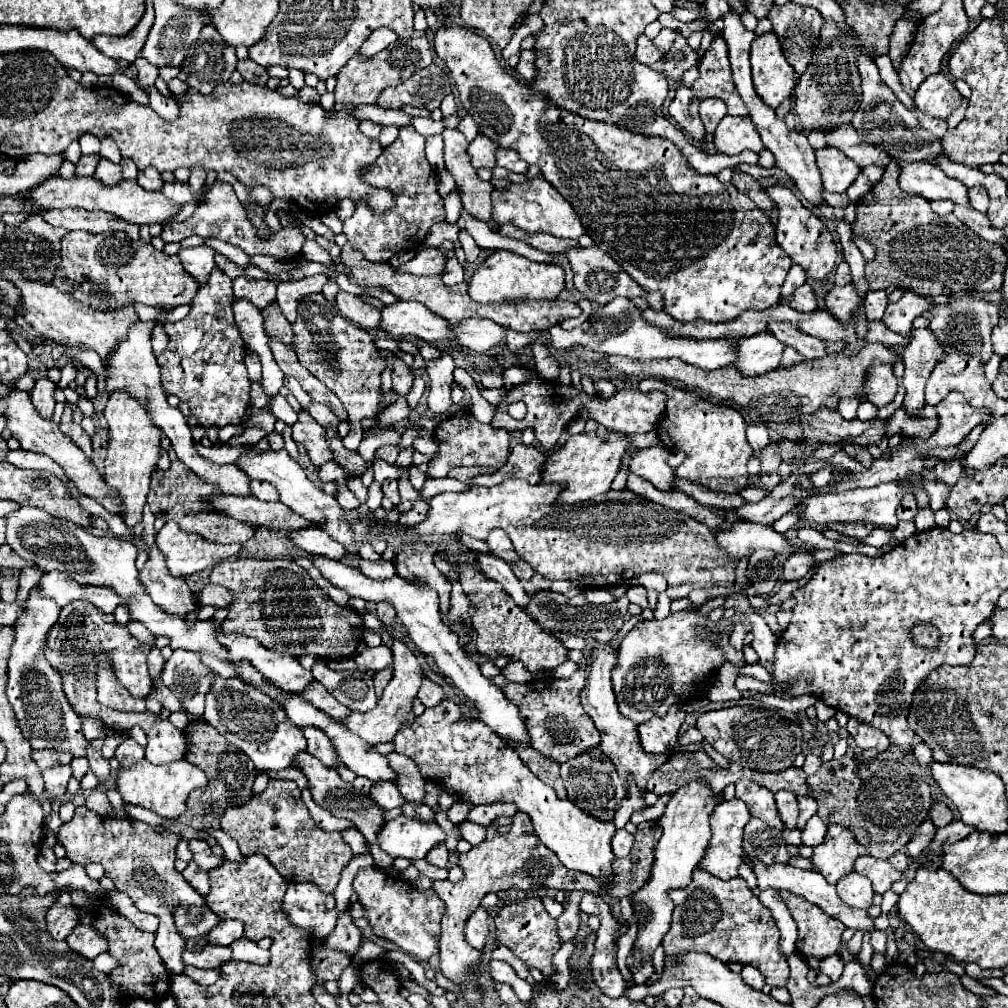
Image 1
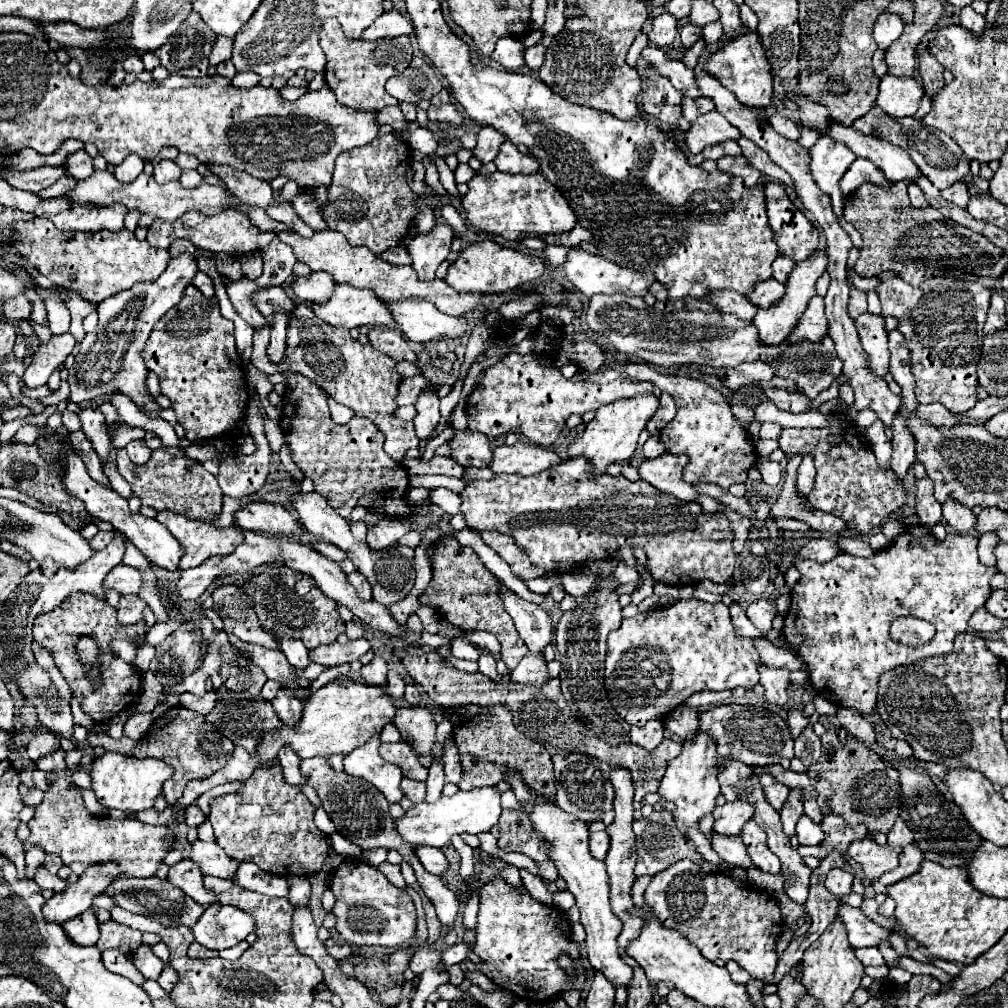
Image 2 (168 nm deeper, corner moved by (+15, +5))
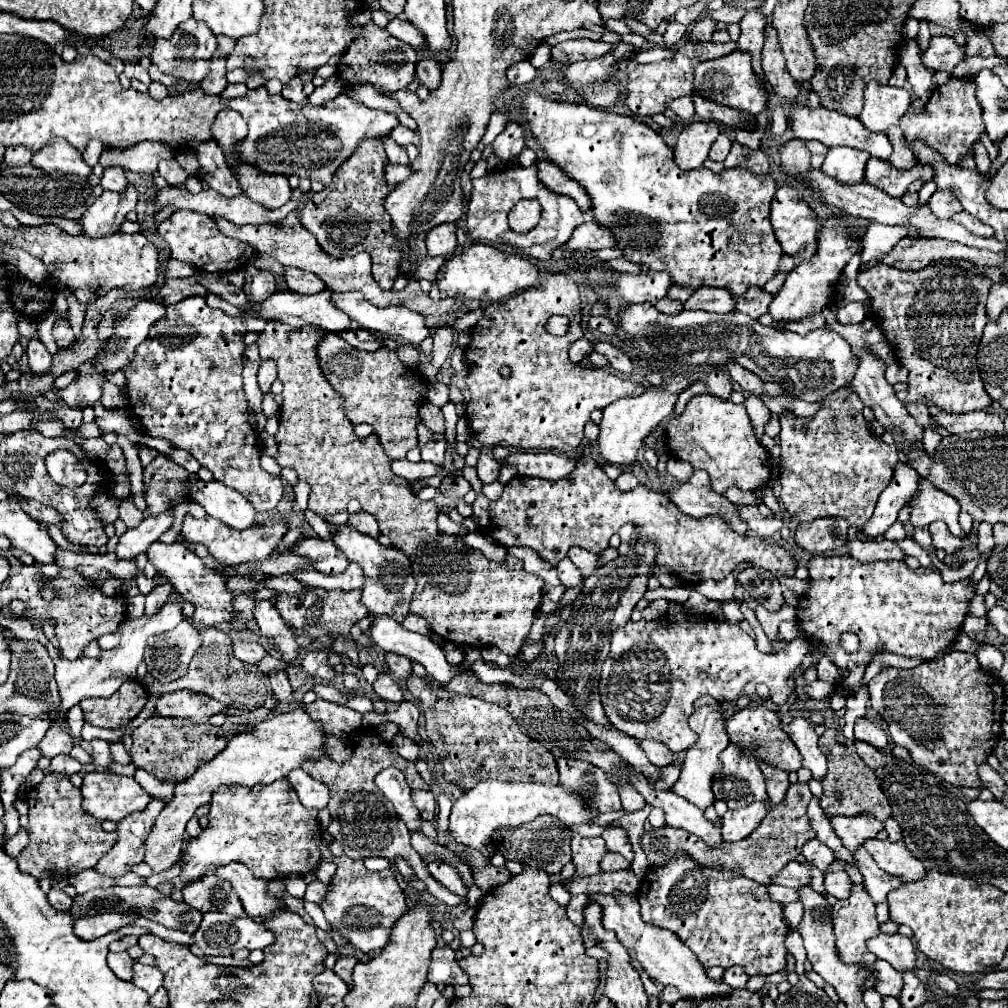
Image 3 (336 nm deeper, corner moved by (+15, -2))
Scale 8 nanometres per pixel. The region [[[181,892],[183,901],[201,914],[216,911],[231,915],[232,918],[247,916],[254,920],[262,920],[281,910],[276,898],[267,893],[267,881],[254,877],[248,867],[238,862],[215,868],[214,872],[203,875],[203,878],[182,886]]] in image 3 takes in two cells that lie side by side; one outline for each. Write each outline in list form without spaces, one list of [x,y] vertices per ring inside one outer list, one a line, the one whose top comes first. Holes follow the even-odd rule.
[[[228,863],[215,868],[213,873],[231,884],[232,890],[244,906],[245,916],[262,920],[281,910],[276,898],[267,893],[267,881],[254,877],[242,863]]]
[[[213,872],[182,886],[181,892],[183,901],[201,914],[216,911],[232,918],[245,917],[244,906],[231,884]]]

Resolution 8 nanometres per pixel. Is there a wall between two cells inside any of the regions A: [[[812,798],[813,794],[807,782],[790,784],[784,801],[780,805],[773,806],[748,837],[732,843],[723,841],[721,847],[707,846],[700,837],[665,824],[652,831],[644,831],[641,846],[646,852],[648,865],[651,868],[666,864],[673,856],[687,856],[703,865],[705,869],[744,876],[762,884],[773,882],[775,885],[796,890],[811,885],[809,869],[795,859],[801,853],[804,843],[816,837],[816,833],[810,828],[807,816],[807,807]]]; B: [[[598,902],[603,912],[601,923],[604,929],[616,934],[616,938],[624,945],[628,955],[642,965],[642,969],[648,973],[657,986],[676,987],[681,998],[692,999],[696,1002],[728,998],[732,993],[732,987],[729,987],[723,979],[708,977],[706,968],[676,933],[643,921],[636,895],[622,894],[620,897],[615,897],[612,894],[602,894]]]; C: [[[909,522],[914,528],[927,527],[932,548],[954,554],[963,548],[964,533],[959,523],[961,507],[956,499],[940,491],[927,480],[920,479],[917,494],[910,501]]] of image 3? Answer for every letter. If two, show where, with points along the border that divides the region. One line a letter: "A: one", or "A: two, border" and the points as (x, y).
A: two, border (794, 860), (790, 860), (771, 879), (772, 881)
B: one
C: two, border (927, 525), (934, 520), (940, 519), (945, 523), (948, 531), (961, 540)

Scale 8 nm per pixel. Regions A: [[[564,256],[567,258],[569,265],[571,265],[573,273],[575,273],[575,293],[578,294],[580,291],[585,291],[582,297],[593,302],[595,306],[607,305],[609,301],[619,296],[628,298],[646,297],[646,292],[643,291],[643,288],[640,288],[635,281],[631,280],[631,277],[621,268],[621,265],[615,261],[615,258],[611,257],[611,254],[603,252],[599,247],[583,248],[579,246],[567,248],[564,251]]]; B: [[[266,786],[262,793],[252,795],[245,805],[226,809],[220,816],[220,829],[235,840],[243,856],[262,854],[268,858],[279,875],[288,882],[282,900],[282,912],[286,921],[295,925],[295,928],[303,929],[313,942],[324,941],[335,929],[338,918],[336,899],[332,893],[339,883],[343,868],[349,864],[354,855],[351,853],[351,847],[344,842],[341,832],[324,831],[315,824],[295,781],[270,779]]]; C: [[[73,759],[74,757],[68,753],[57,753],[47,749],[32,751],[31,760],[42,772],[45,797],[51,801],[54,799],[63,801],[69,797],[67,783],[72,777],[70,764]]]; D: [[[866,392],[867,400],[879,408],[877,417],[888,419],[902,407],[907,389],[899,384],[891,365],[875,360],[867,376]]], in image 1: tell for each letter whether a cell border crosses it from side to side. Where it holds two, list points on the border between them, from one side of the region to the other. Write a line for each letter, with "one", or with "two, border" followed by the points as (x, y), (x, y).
A: one
B: two, border (288, 884), (291, 882), (308, 881), (323, 892), (331, 894)
C: two, border (69, 765), (58, 764), (54, 767), (47, 767), (42, 772)
D: two, border (899, 384), (892, 397), (893, 399), (879, 408)

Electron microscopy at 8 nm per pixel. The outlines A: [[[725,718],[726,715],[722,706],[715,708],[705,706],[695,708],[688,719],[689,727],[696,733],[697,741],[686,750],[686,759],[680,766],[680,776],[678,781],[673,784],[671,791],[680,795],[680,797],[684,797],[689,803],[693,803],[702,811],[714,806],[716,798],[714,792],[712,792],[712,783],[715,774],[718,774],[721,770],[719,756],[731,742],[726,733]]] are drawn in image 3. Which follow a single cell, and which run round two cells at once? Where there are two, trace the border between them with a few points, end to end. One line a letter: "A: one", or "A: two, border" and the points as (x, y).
A: one

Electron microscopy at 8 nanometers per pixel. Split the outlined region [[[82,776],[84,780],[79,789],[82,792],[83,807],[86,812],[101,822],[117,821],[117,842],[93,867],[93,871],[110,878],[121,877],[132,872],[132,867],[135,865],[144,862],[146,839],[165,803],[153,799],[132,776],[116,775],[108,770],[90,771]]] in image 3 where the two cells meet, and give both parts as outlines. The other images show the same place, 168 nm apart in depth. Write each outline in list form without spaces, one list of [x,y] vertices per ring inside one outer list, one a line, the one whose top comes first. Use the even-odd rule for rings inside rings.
[[[108,770],[90,771],[82,776],[84,780],[79,789],[82,792],[83,807],[86,812],[101,822],[103,820],[121,821],[128,815],[144,810],[152,799],[152,796],[132,776],[116,775]]]
[[[152,798],[144,810],[137,811],[136,814],[128,815],[121,821],[117,821],[117,842],[93,867],[93,871],[96,871],[98,875],[110,878],[121,877],[121,875],[132,872],[132,867],[135,865],[144,862],[146,839],[164,807],[165,803],[163,801]]]

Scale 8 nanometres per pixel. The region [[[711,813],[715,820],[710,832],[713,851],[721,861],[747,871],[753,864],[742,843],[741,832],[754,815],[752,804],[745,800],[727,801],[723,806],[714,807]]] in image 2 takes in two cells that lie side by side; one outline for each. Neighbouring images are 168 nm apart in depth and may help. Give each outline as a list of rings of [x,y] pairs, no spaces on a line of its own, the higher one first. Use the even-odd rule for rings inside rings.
[[[745,800],[726,802],[723,806],[714,807],[714,832],[721,836],[741,835],[744,825],[754,815],[752,804]]]
[[[710,832],[713,851],[717,856],[720,856],[721,861],[727,862],[730,865],[736,865],[744,870],[752,867],[751,858],[747,854],[747,850],[742,843],[741,835],[721,836],[714,832]]]

